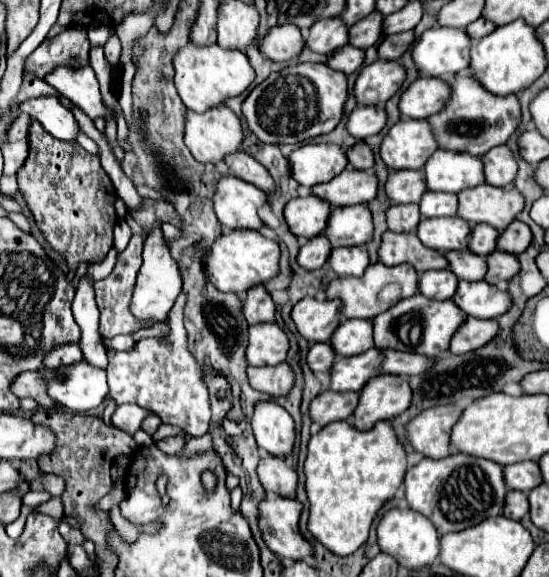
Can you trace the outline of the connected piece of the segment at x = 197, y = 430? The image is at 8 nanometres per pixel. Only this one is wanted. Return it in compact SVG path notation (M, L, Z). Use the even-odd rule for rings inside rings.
M184 293L178 295L176 305L172 307L172 313L168 317L170 331L166 337L140 339L128 351L108 349L108 361L110 361L110 365L106 369L108 371L108 387L110 387L110 397L118 405L120 403L136 403L136 405L160 415L162 423L176 425L190 437L200 437L208 431L210 417L212 417L210 393L208 393L208 385L204 381L204 367L200 365L200 361L196 361L196 357L192 357L192 353L188 349L188 333L186 333L184 323L182 323L182 307L184 307Z

